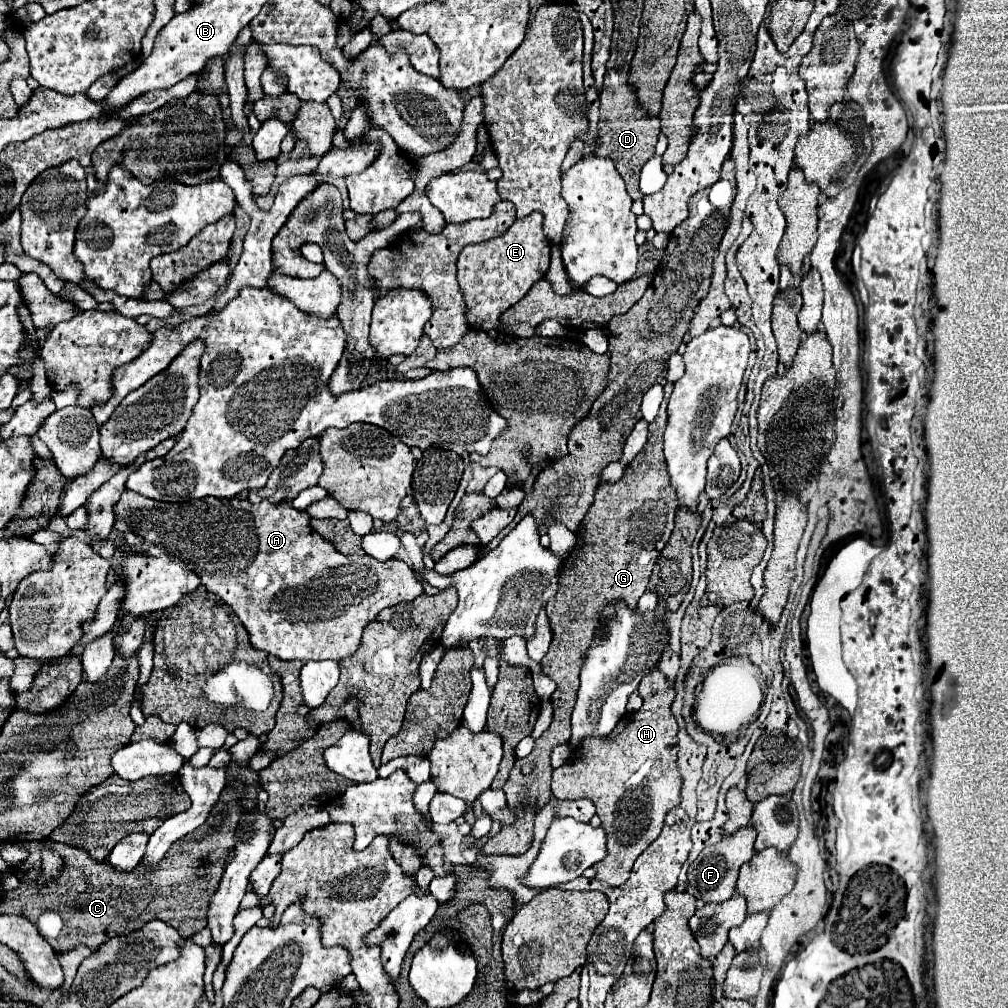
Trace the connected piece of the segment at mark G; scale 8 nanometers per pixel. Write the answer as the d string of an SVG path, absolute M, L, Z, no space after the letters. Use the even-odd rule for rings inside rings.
M665 383L665 397L655 421L649 423L649 439L639 455L627 465L625 477L613 485L597 487L595 503L587 511L577 529L577 547L561 563L559 587L555 597L547 603L547 615L553 629L553 641L549 653L541 661L543 673L557 683L557 689L551 697L553 703L553 723L549 729L535 741L535 747L529 757L515 761L503 791L507 795L507 805L517 809L523 797L537 797L539 805L545 805L551 793L551 773L549 763L551 751L559 743L567 743L571 737L571 711L577 699L579 689L579 669L583 665L585 653L591 647L597 625L601 625L601 611L605 605L623 599L629 607L635 609L637 599L645 593L653 565L671 537L673 519L677 511L677 493L673 493L667 463L663 457L663 431L667 425L667 401L671 397L673 383ZM533 761L535 769L531 775L523 775L521 767Z

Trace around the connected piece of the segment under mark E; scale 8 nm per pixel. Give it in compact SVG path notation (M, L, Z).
M531 213L515 223L499 237L467 245L457 261L457 281L465 299L465 319L471 329L501 329L499 317L517 301L521 301L533 283L549 269L551 241L543 233L543 215Z

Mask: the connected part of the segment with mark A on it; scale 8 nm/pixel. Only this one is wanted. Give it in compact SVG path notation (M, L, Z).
M125 491L115 505L115 515L127 519L135 533L145 541L181 557L189 569L201 577L207 591L219 595L235 611L249 631L251 645L285 661L341 661L359 647L365 625L373 621L379 611L423 595L423 585L415 579L415 573L407 563L397 559L381 563L369 555L339 553L331 541L313 531L309 525L311 517L305 511L293 509L287 501L281 505L269 501L251 505L247 499L239 497L205 497L187 503L163 503Z

